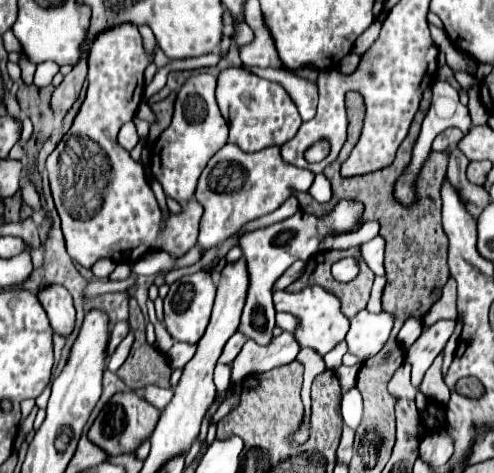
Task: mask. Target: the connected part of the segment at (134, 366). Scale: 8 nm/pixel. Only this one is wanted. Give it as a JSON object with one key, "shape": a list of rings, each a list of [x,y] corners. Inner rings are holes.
{"shape":[[[135,297],[129,299],[129,324],[135,340],[127,361],[121,365],[117,375],[125,381],[127,389],[133,393],[139,393],[147,385],[169,387],[173,367],[161,351],[147,345],[146,321]]]}

